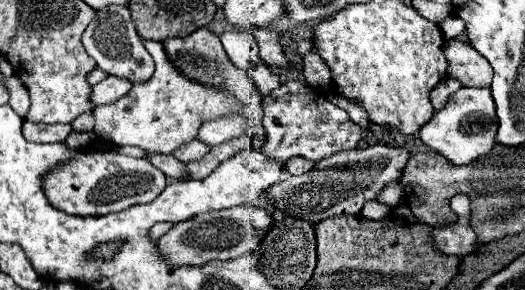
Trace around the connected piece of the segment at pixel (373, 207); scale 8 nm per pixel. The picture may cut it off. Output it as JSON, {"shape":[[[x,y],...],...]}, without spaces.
{"shape":[[[368,201],[362,207],[362,215],[368,219],[384,219],[390,215],[390,209],[388,209],[388,205],[382,205],[380,201]]]}

